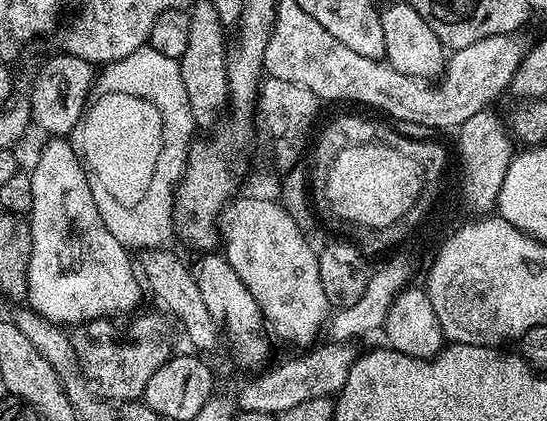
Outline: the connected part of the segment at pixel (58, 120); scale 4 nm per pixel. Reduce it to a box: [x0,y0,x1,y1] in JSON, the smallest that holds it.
[27,52,95,138]

